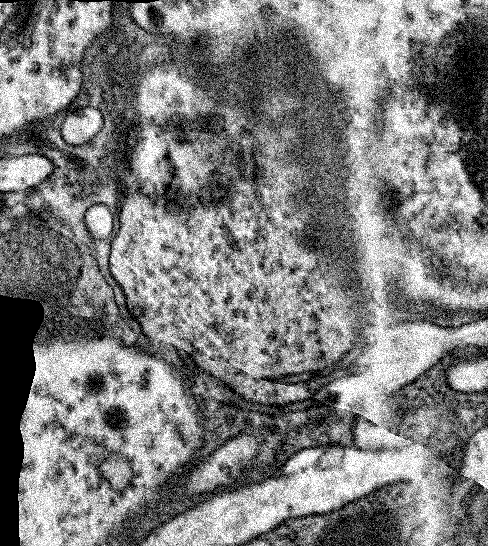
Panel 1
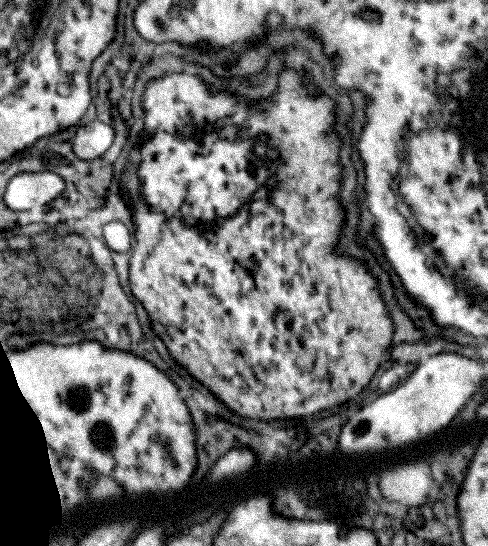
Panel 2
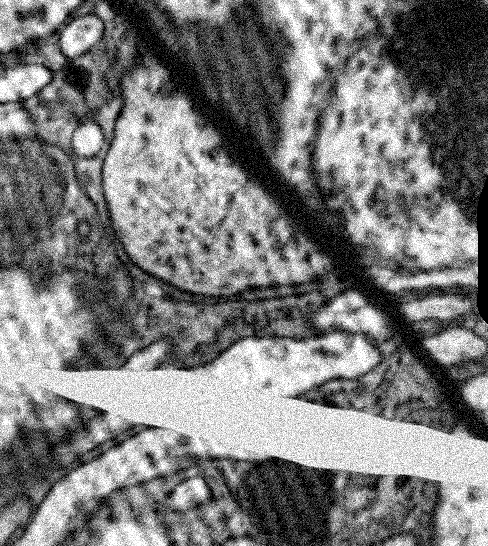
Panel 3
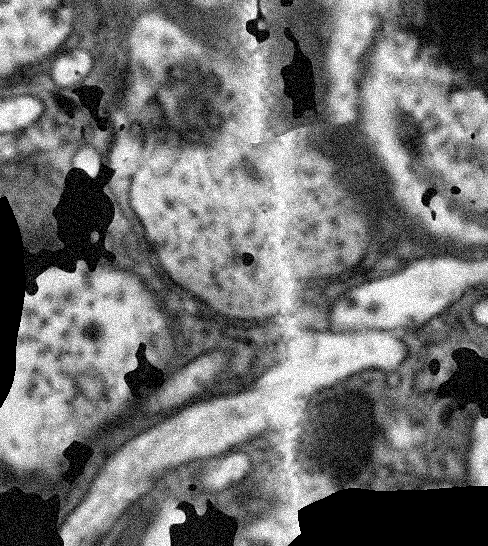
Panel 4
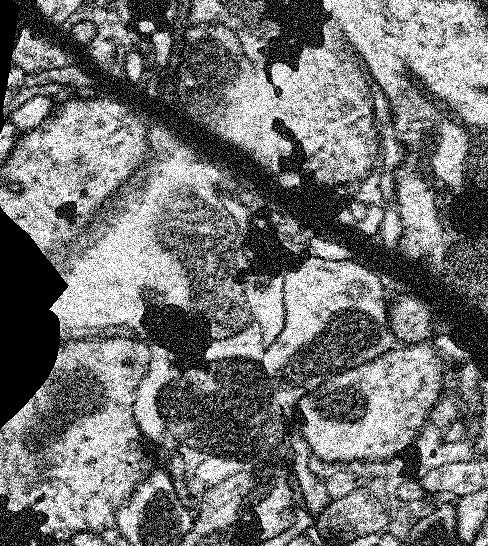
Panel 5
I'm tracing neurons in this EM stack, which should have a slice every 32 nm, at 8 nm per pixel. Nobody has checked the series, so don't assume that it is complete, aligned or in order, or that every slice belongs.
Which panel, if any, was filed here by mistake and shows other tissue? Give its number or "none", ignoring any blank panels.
5

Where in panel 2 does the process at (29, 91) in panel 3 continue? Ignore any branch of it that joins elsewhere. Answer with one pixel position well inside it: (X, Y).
(29, 191)

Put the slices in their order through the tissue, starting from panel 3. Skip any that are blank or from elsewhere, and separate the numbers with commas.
3, 4, 1, 2

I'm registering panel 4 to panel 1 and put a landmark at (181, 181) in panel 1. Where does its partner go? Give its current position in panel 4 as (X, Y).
(170, 122)

